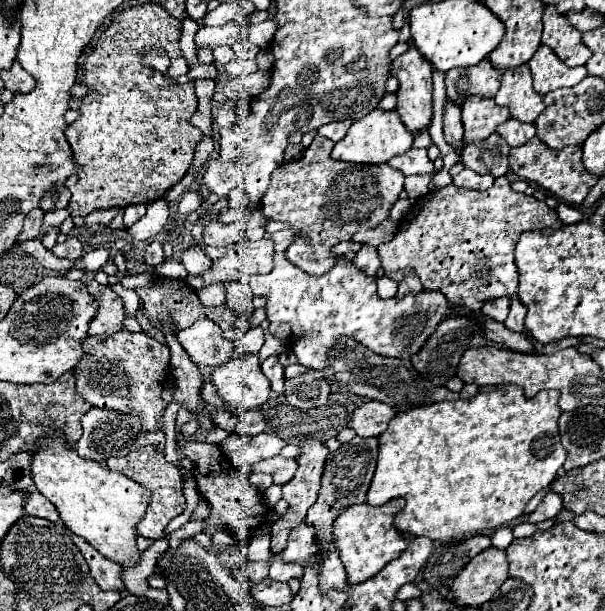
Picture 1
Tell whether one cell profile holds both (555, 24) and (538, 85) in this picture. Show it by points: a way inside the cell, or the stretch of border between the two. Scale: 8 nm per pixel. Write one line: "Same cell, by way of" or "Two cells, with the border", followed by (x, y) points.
Two cells, with the border (541, 44), (550, 47), (567, 67), (585, 66)

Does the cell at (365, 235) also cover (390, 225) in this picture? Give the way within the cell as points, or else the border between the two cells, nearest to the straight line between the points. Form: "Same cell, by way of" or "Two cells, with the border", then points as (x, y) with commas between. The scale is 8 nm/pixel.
Same cell, by way of (377, 235)

